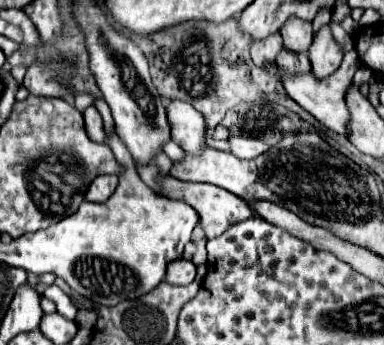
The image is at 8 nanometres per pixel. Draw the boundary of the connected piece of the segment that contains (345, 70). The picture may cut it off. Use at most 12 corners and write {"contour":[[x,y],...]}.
{"contour":[[356,50],[332,76],[282,74],[288,96],[320,124],[346,134],[348,84],[360,68]]}

